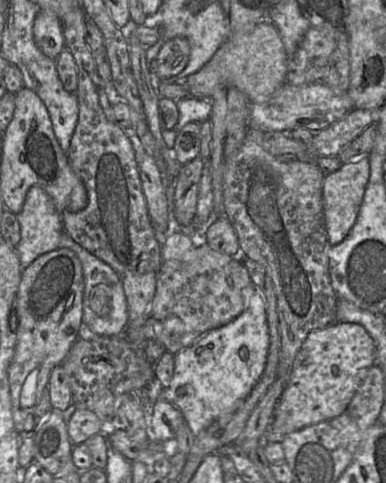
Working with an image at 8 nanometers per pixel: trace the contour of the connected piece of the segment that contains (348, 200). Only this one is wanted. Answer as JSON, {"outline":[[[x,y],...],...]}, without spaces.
{"outline":[[[369,157],[355,159],[335,172],[325,175],[323,181],[323,208],[325,228],[332,246],[343,241],[354,226],[370,176]]]}

